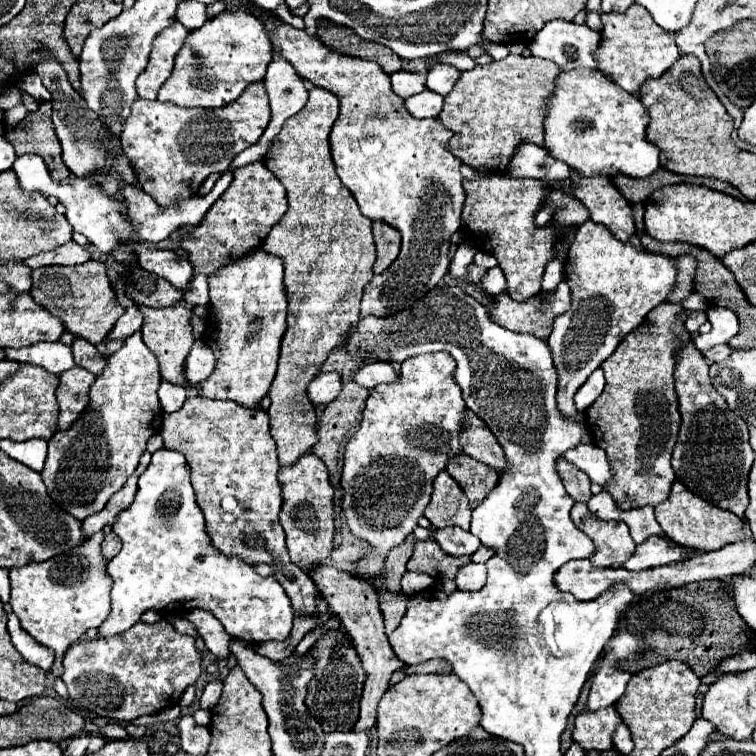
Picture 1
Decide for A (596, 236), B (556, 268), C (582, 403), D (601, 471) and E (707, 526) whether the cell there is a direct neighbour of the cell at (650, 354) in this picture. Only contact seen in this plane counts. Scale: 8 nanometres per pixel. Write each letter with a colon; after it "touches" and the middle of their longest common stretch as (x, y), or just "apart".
A: touches (633, 329)
B: apart
C: touches (601, 392)
D: touches (607, 460)
E: touches (666, 496)

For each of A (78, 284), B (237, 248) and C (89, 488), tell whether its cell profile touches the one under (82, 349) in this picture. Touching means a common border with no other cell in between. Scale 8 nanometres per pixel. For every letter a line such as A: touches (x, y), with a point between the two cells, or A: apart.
A: touches (87, 341)
B: apart
C: touches (105, 367)

